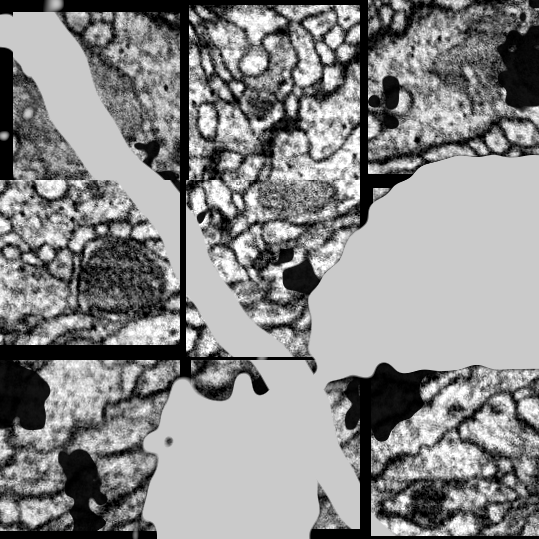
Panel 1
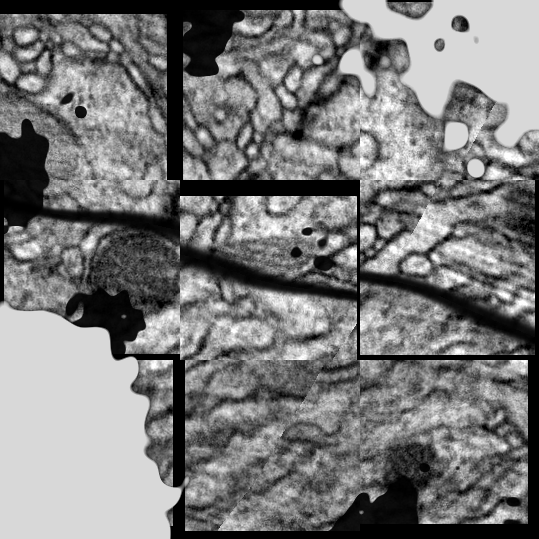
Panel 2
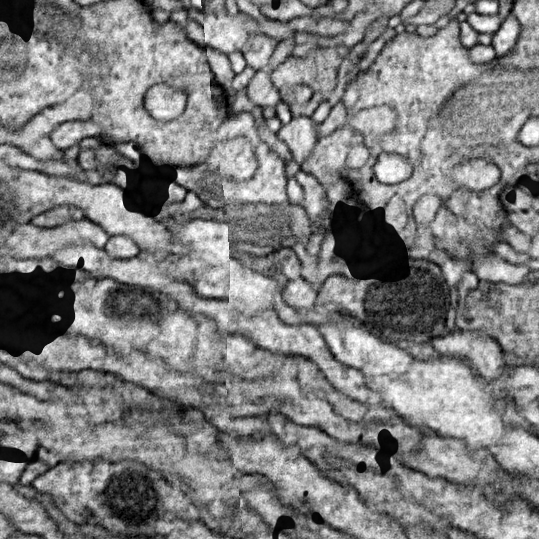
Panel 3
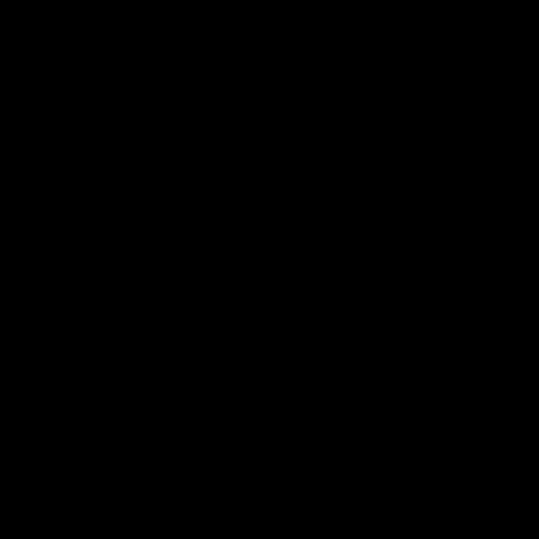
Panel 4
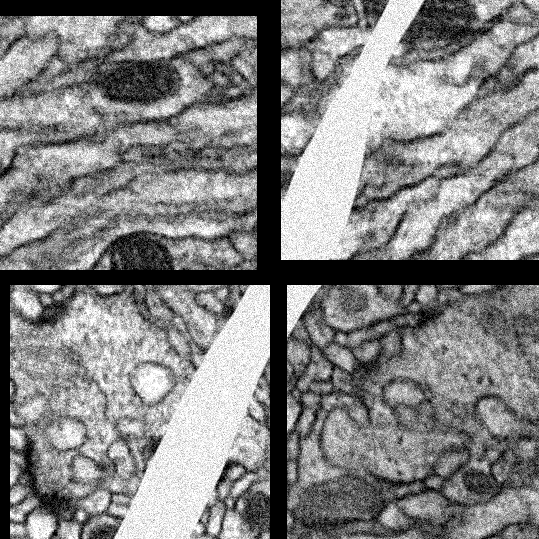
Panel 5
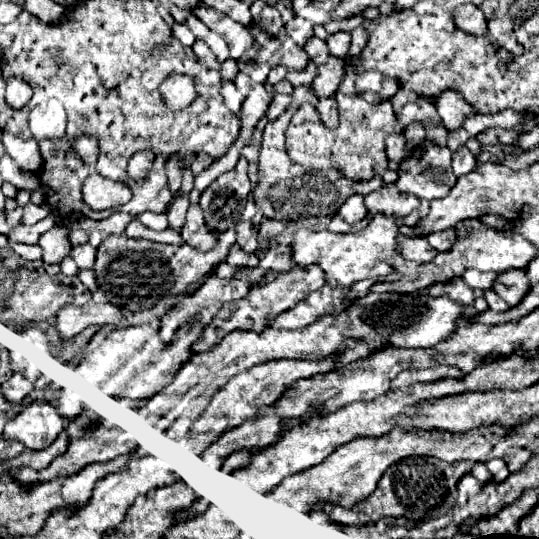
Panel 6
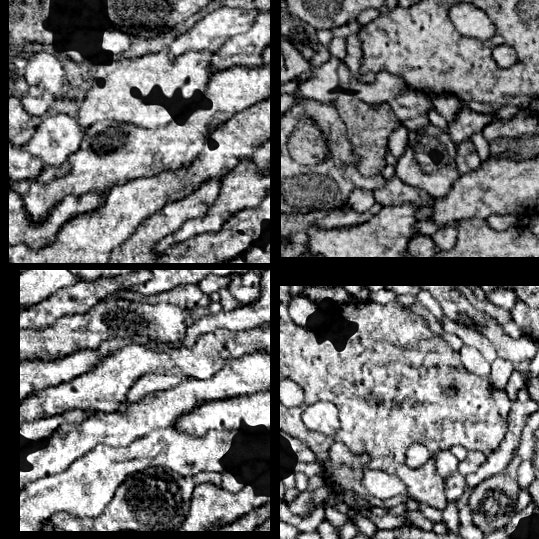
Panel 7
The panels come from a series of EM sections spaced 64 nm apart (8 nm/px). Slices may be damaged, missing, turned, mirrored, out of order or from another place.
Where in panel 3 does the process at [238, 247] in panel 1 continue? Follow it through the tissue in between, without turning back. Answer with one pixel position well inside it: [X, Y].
[310, 266]

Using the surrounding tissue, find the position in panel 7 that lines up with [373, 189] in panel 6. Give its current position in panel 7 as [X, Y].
[379, 184]

